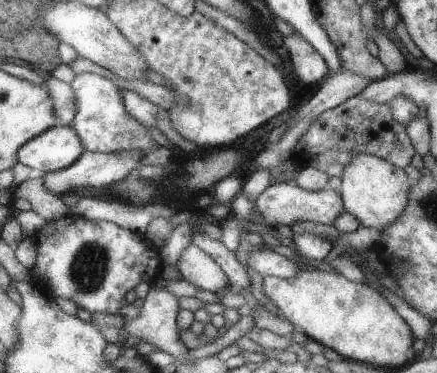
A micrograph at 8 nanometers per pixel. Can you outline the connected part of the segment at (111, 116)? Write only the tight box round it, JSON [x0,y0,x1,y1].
[69,73,157,153]

